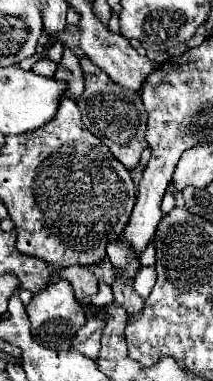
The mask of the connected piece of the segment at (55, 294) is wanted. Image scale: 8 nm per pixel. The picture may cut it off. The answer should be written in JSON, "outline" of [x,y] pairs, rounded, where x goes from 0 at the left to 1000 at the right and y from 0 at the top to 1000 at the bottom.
{"outline":[[[268,732],[221,753],[221,764],[155,774],[127,806],[127,827],[146,843],[146,874],[155,874],[164,900],[268,916],[268,921],[333,916],[333,890],[352,885],[352,869],[371,869],[371,858],[390,858],[390,848],[408,843],[390,806],[362,795],[343,774],[333,743],[315,743],[305,732]]]}

